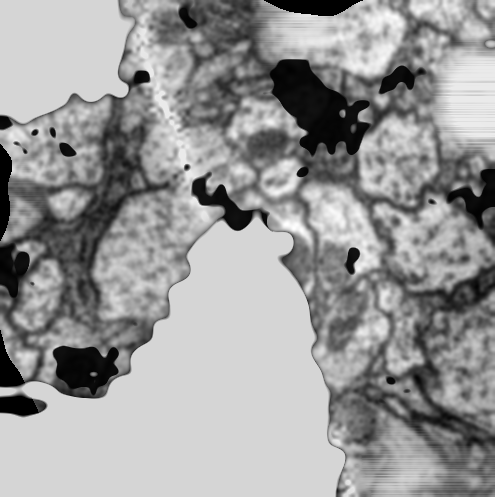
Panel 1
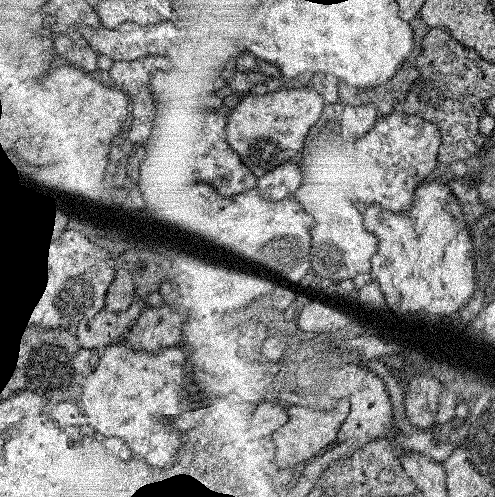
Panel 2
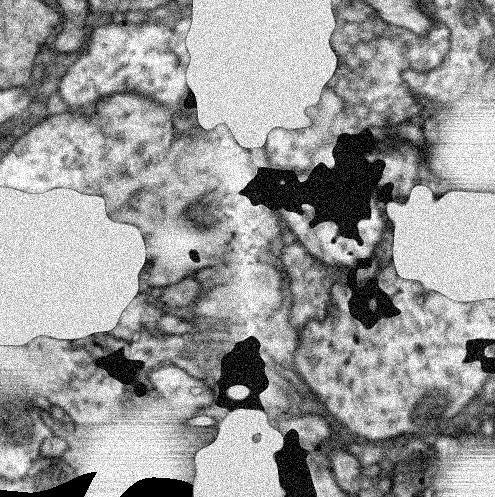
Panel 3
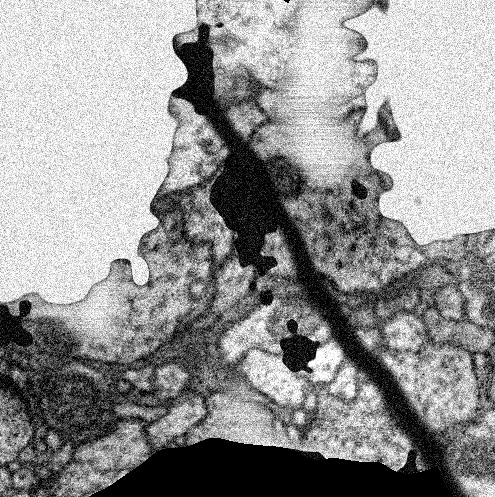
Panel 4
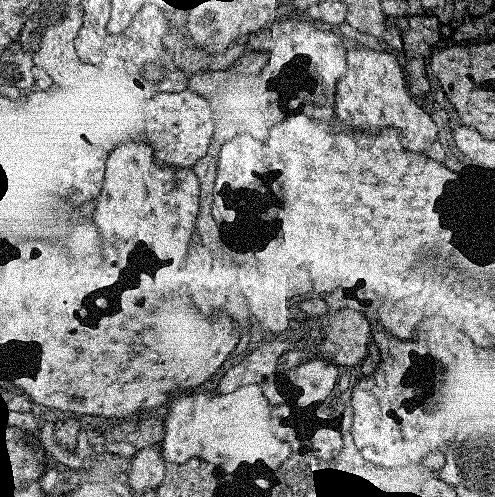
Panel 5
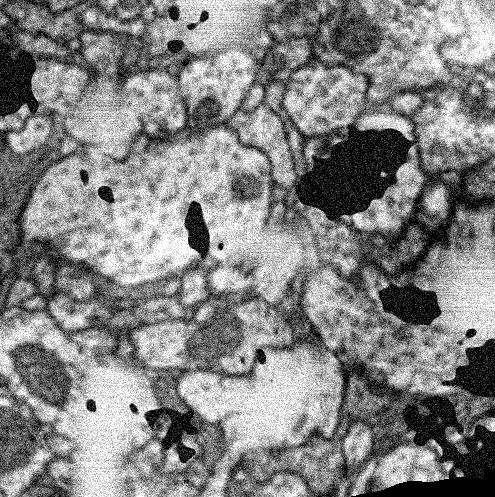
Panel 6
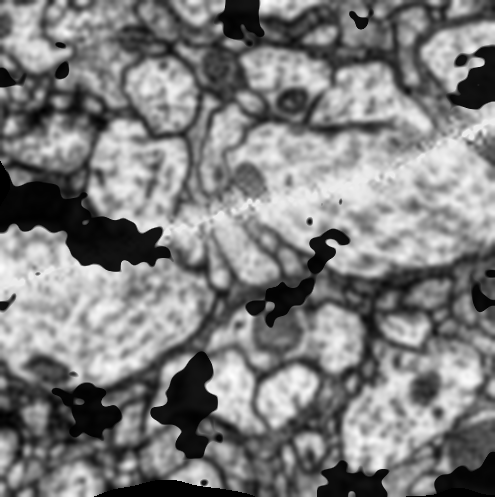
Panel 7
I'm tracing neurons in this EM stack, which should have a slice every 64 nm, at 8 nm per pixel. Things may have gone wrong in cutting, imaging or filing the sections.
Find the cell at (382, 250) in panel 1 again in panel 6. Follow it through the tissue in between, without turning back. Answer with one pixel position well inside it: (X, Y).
(261, 128)

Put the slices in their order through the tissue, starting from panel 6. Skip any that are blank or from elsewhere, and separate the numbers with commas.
6, 5, 7, 3, 4, 2, 1

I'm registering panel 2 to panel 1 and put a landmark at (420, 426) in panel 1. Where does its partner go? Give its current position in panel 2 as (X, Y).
(389, 373)

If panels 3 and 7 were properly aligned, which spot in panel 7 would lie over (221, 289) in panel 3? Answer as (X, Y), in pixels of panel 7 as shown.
(263, 251)

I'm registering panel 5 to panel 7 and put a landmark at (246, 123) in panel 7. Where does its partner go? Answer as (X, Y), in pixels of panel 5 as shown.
(265, 160)

